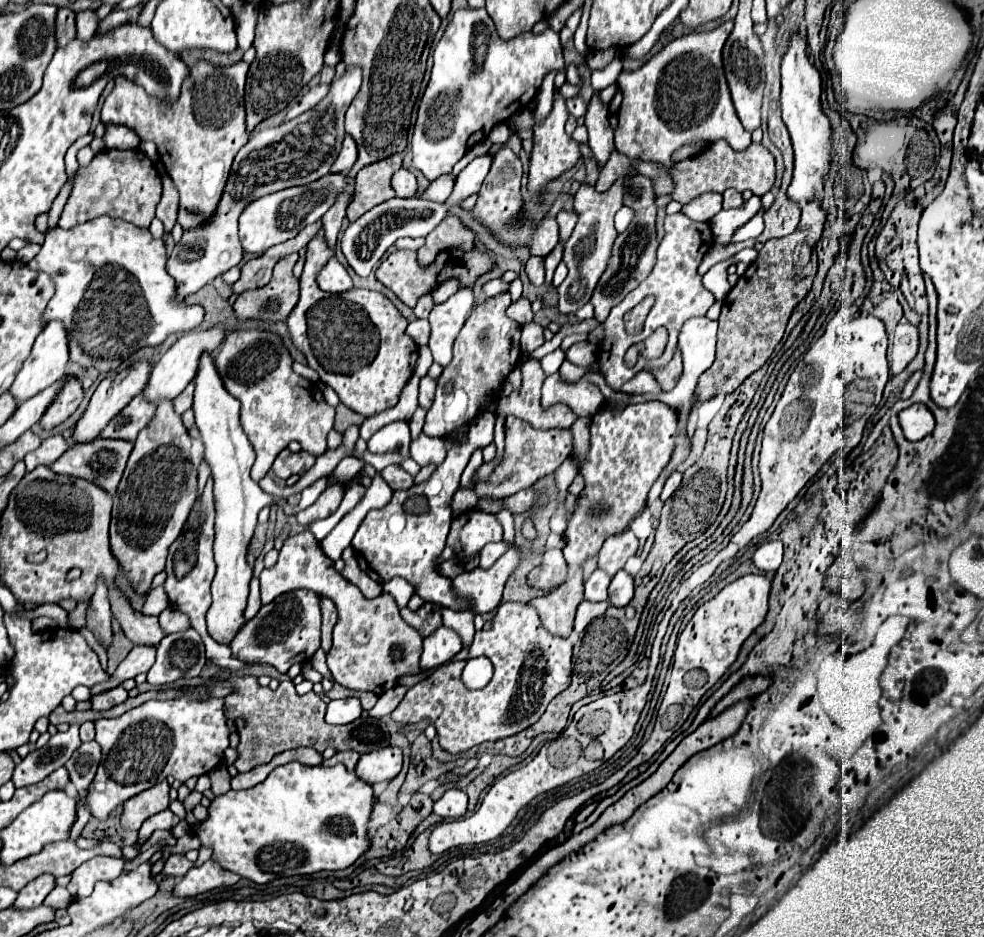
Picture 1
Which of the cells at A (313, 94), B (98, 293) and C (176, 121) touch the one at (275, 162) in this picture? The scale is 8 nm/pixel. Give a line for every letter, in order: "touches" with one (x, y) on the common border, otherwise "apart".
A: touches (311, 108)
B: touches (173, 279)
C: touches (224, 187)

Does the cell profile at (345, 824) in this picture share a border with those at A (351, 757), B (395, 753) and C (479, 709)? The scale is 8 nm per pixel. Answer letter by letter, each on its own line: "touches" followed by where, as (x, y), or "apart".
A: touches (337, 764)
B: touches (362, 778)
C: apart

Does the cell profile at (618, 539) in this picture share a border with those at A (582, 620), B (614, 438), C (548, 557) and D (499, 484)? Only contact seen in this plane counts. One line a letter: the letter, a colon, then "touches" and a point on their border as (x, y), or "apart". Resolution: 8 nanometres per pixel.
A: apart
B: touches (611, 536)
C: apart
D: apart

